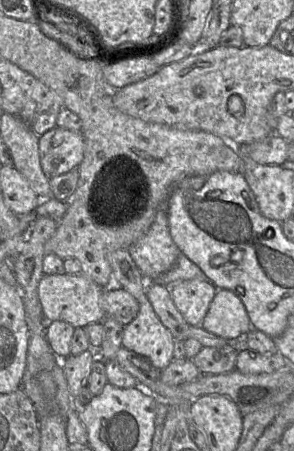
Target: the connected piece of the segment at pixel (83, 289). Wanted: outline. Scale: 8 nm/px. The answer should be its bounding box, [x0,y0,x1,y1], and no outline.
[38,273,105,327]

